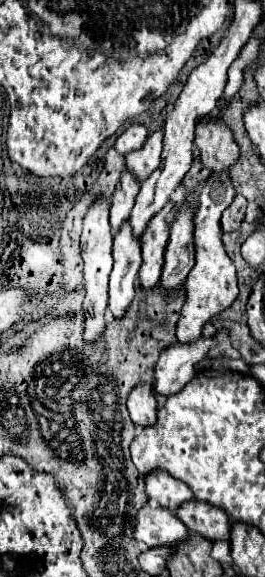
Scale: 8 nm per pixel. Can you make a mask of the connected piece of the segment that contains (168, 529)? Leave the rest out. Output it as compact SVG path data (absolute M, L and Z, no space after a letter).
M143 506L137 516L135 516L135 526L133 526L133 536L139 544L145 544L147 548L149 546L173 546L175 542L183 542L189 532L185 528L185 524L175 516L173 510L167 510L167 508L161 508L161 506Z

